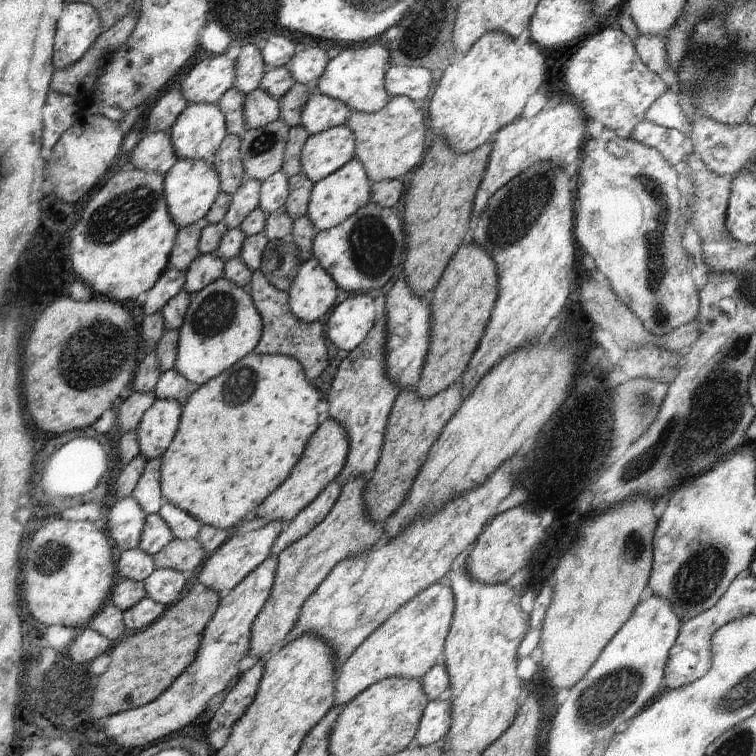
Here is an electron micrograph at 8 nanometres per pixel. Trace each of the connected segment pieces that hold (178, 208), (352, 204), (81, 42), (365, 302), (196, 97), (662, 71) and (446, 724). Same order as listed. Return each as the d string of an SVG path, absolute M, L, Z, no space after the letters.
M178 159L172 165L164 175L164 198L168 212L179 230L205 218L218 196L219 186L218 173L210 162Z
M358 159L348 161L330 176L313 184L306 216L318 232L339 225L371 201L371 183Z
M65 3L58 20L53 46L55 69L63 69L77 60L92 46L103 30L99 14L86 3Z
M368 292L347 298L338 304L328 318L328 338L339 350L352 352L362 344L374 326L376 308Z
M226 54L211 55L210 58L198 62L188 72L188 75L182 80L181 91L182 96L190 103L194 104L217 104L220 97L228 89L232 88L232 83L235 80L235 60L230 60Z
M639 34L633 45L644 64L658 76L664 77L668 88L678 94L678 77L669 63L665 41L665 36Z
M447 696L429 701L415 734L418 748L433 746L435 742L444 739L450 728L451 720L451 702Z

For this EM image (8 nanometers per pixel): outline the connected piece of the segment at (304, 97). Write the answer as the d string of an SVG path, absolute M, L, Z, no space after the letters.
M294 83L288 92L279 98L279 118L290 128L300 125L301 110L304 103L318 93L314 84L301 85Z

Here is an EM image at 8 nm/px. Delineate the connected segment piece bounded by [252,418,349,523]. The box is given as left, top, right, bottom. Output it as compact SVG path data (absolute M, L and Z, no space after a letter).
M327 419L319 424L316 432L307 442L298 464L292 469L290 476L255 510L253 517L264 518L269 523L274 521L290 522L298 516L323 490L340 474L348 454L348 435L345 428Z

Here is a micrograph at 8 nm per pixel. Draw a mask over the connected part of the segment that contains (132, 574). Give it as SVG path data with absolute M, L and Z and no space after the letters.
M130 549L117 553L116 575L118 580L132 579L135 581L145 581L152 572L156 570L153 555L146 554L142 549Z

